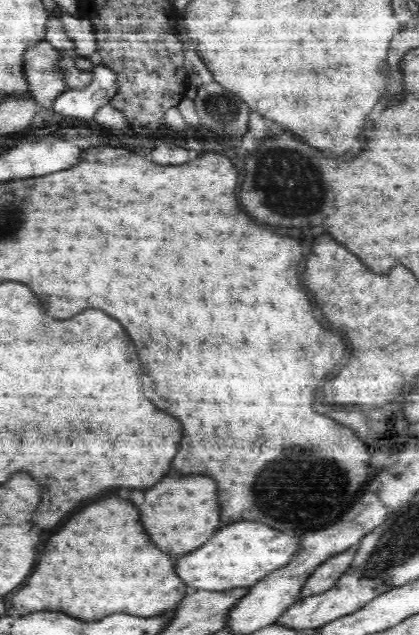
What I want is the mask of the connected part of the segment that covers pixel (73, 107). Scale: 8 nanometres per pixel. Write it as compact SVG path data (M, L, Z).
M104 64L93 65L94 79L83 88L67 89L53 102L53 110L63 116L91 120L99 108L109 106L116 94L117 75Z

